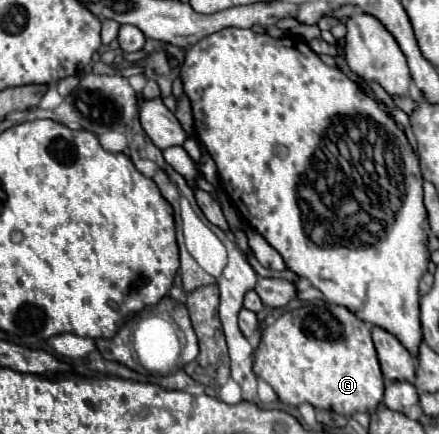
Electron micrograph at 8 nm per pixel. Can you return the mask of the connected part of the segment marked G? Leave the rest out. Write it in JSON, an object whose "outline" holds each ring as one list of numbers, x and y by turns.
{"outline":[[303,304,297,310,283,312,273,324,261,332,261,342,253,354,253,372,257,378,273,386,281,402,299,406,309,402,315,408,331,410,351,418,355,412,373,412,383,398,383,374,371,342,371,324,359,320,345,306,335,304]]}

